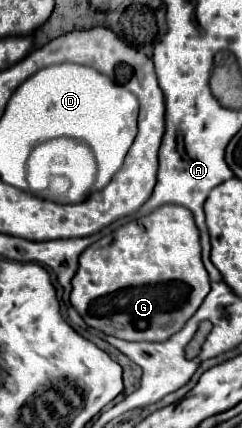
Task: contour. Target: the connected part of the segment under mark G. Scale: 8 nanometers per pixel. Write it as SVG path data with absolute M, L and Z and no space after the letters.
M164 204L140 220L120 226L110 238L100 238L82 252L78 272L72 278L70 302L88 326L108 336L130 342L164 342L188 322L208 292L210 280L202 264L200 234L192 212L178 204Z

